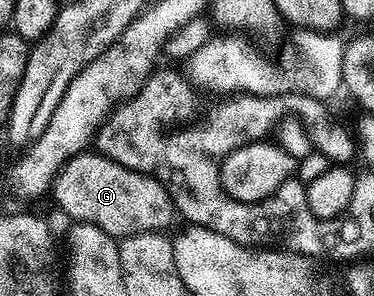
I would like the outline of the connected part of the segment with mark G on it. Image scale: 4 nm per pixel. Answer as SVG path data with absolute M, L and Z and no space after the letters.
M86 152L77 154L71 160L67 160L57 173L51 187L51 195L57 201L57 206L74 223L86 222L97 225L113 238L118 240L142 234L143 232L165 232L170 228L173 218L175 219L175 207L171 196L163 188L161 182L156 182L150 174L140 174L131 168L123 168L115 160L100 152Z

